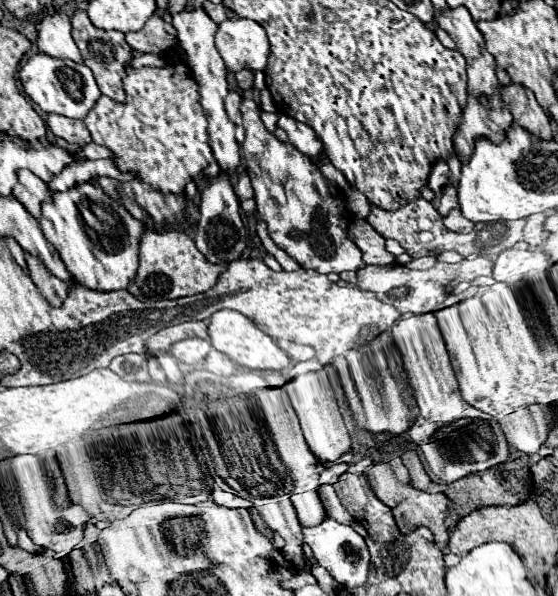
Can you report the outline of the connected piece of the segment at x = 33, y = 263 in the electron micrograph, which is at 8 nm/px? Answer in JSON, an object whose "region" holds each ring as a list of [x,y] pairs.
{"region":[[[27,255],[27,269],[29,269],[29,275],[31,275],[33,283],[35,283],[37,289],[43,293],[43,297],[45,297],[53,307],[63,305],[63,301],[67,299],[67,293],[69,293],[69,283],[57,279],[57,277],[43,265],[43,261],[41,261],[39,257]]]}

